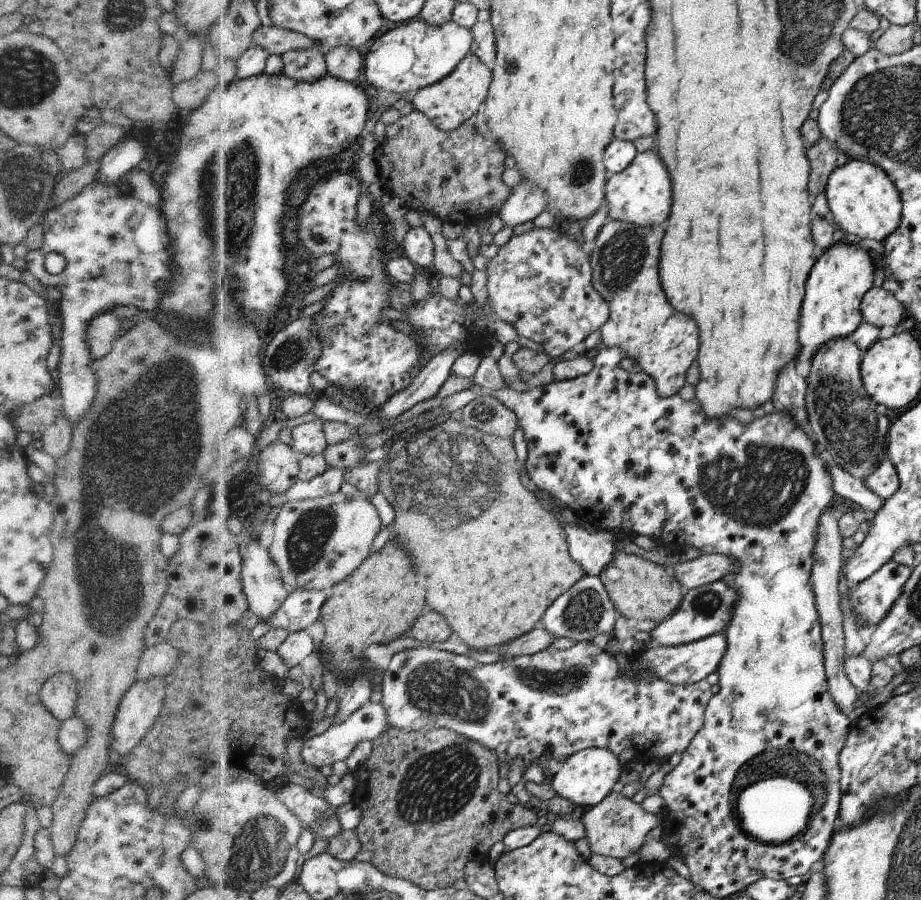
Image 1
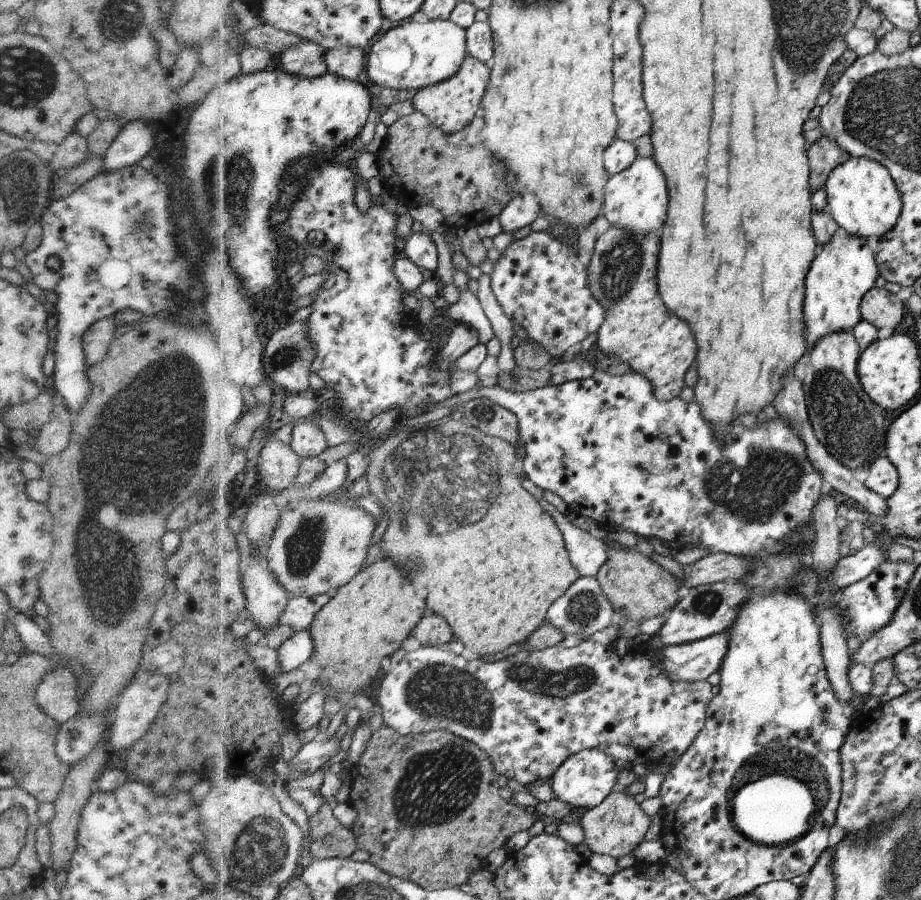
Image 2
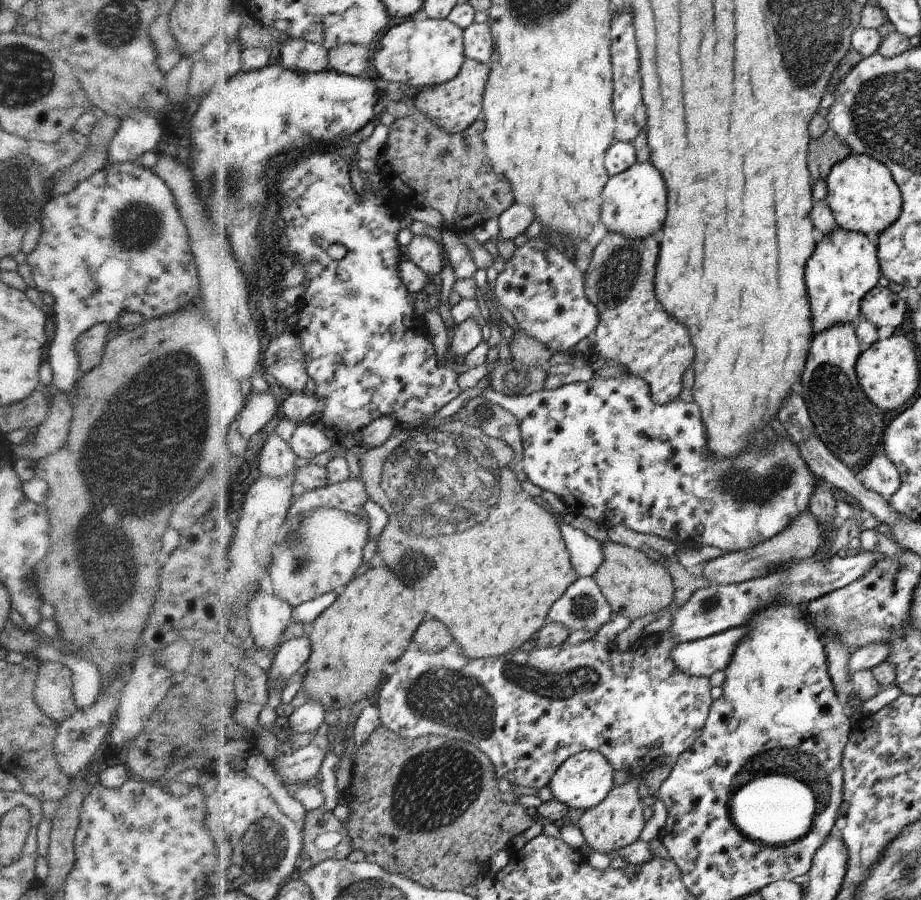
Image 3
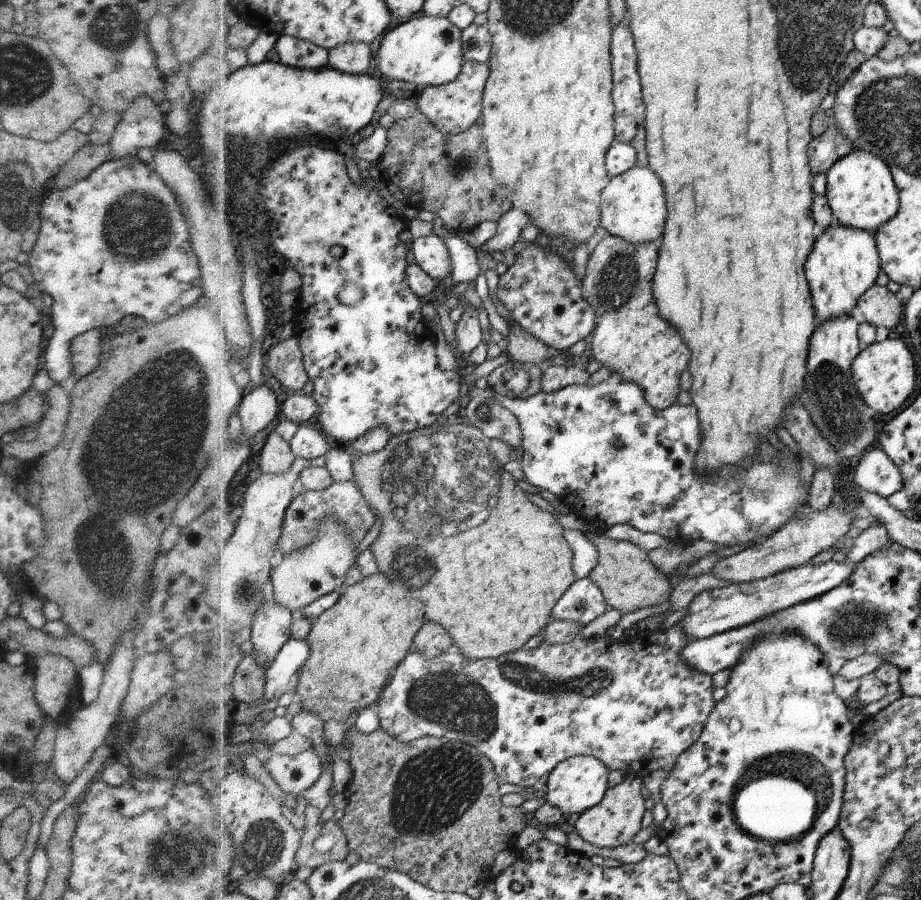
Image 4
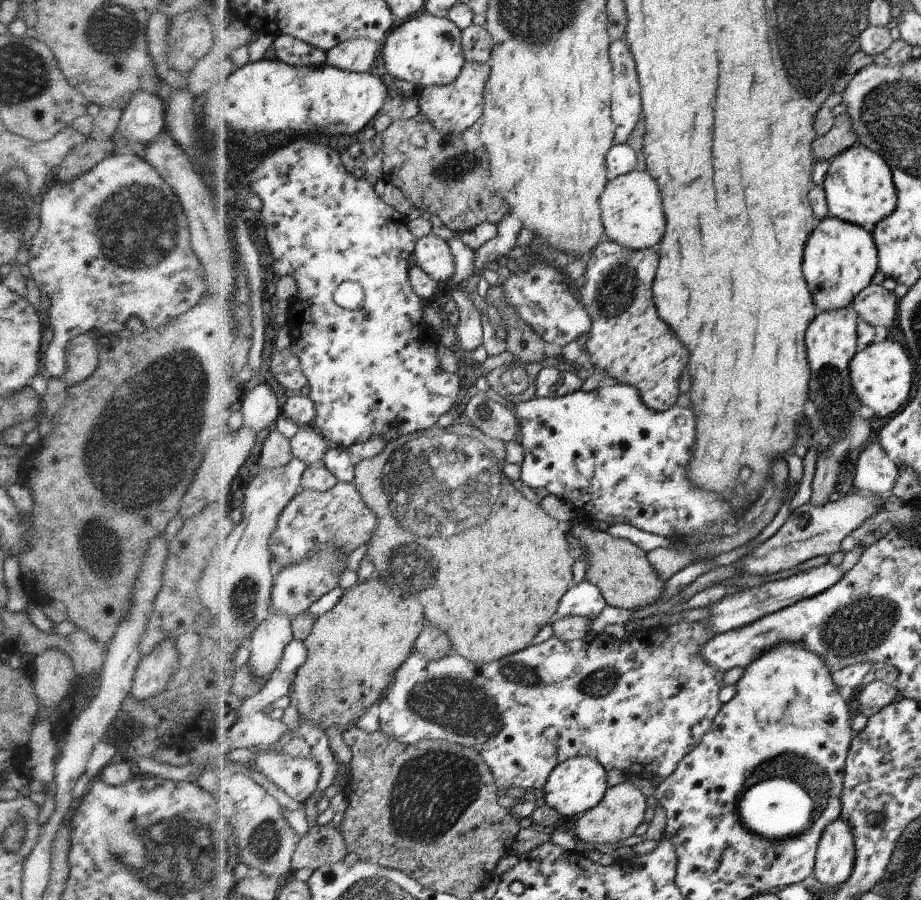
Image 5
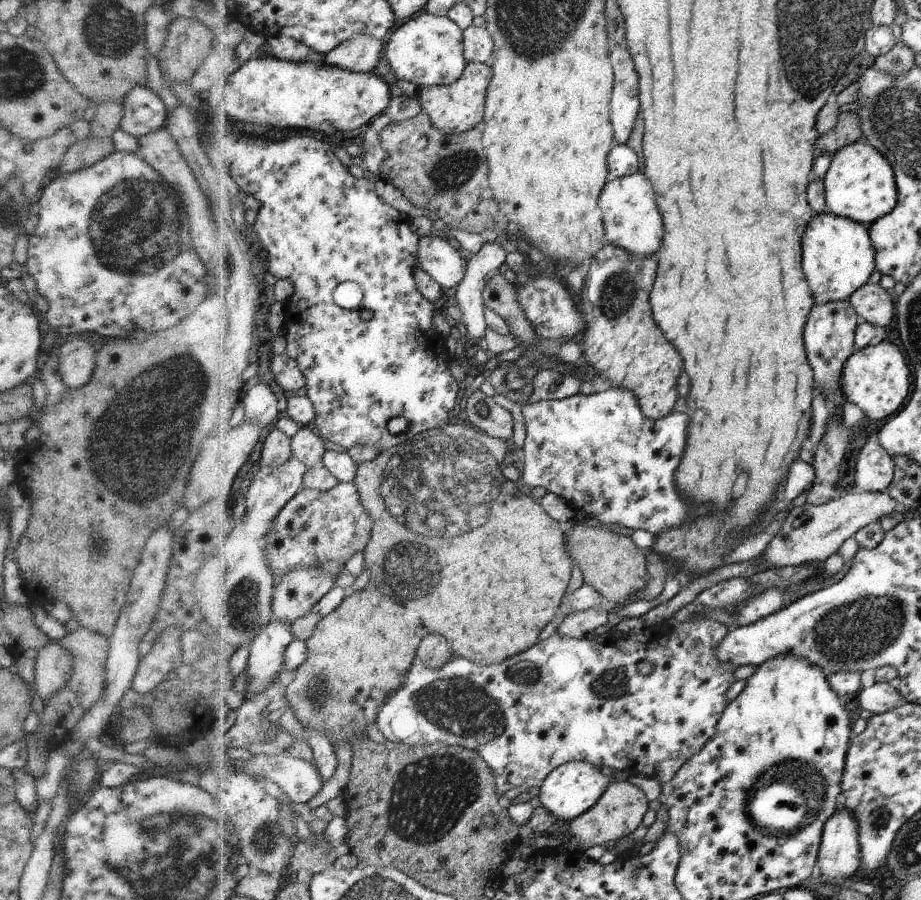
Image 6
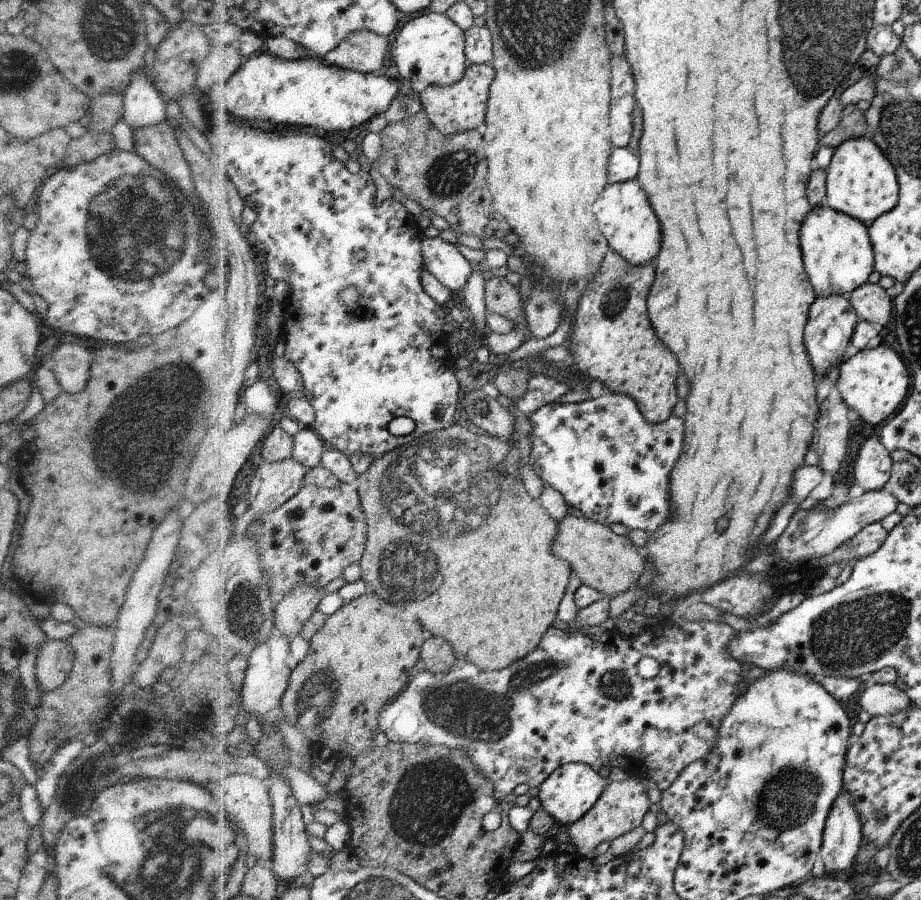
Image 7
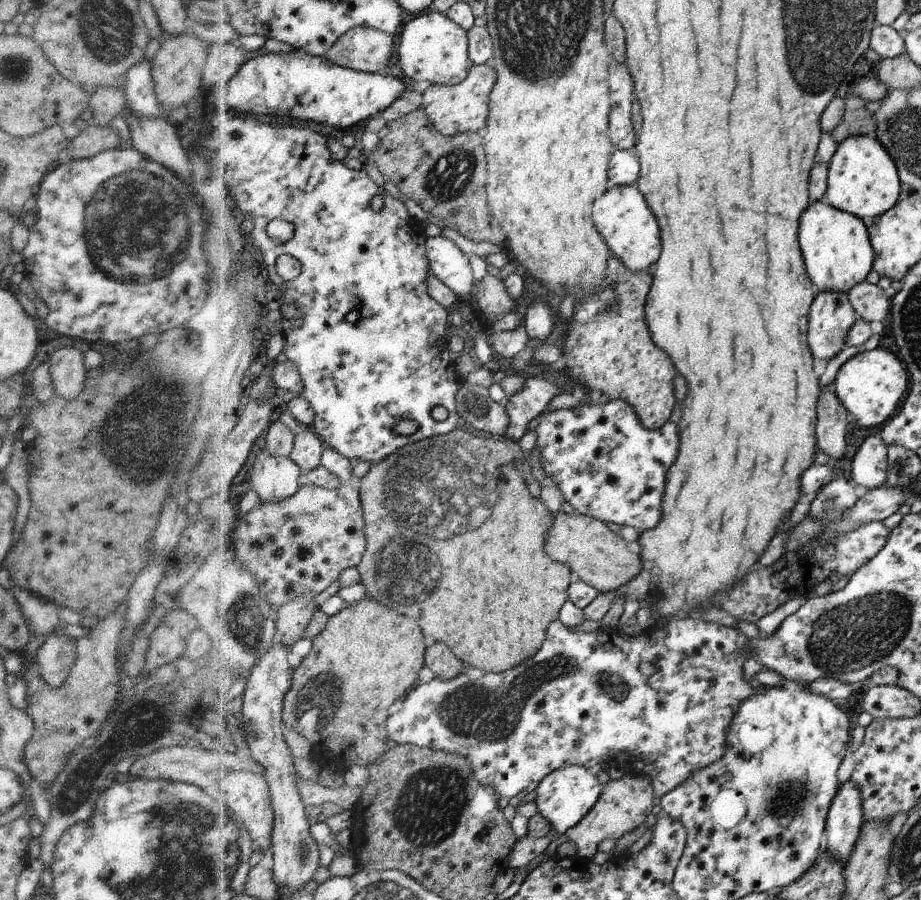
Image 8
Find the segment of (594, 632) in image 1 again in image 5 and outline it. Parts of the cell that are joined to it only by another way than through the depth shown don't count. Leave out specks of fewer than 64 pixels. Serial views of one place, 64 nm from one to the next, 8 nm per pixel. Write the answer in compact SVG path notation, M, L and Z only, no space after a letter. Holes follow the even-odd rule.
M591 582L575 584L560 599L557 617L584 616L588 620L594 620L604 610L607 602L604 600L600 589Z

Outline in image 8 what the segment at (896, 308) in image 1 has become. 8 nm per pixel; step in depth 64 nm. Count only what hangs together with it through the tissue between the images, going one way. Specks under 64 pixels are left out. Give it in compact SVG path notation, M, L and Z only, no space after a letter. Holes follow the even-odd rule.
M860 282L854 289L847 293L851 305L855 311L860 314L860 318L881 326L890 312L889 296L886 296L884 290L880 290L877 285L870 282Z

